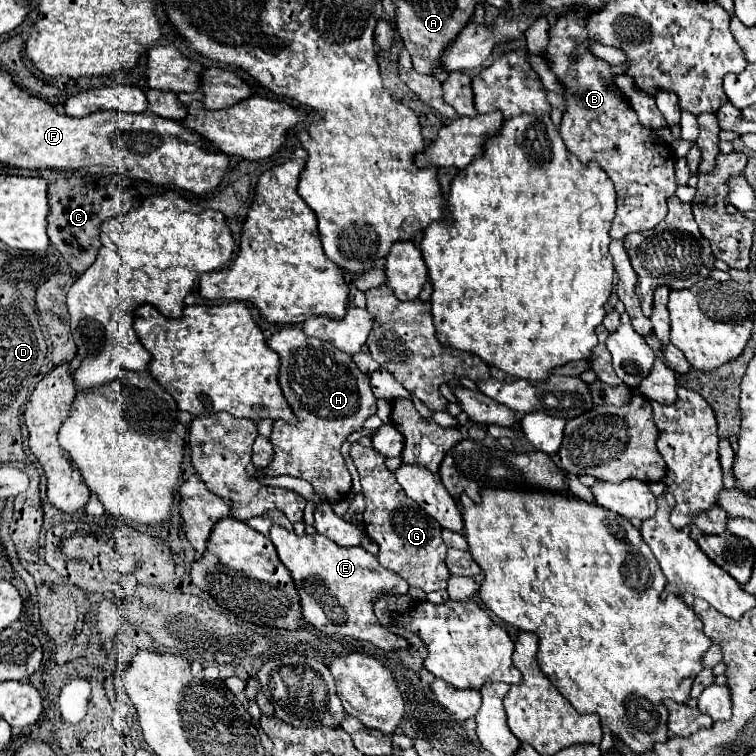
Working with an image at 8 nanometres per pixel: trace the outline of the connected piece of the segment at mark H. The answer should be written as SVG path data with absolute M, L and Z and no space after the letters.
M282 327L272 333L266 345L280 355L278 383L298 421L296 431L288 431L288 437L280 437L276 425L272 427L270 443L274 445L274 461L262 471L266 477L292 475L306 479L322 501L338 503L352 489L352 477L340 455L340 445L376 413L370 377L358 369L352 355L338 351L328 341L304 335L302 329Z

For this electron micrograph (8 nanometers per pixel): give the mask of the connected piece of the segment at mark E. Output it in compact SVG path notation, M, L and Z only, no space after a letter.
M272 525L268 537L272 539L282 565L294 579L300 595L302 619L310 627L316 627L322 633L342 635L342 639L352 637L356 641L368 643L372 643L374 639L388 639L388 647L377 647L384 651L409 647L406 639L384 629L372 611L372 603L378 597L390 593L396 585L398 593L408 593L408 583L402 581L402 577L398 577L396 573L382 569L374 555L366 553L362 547L340 547L320 533L298 537L296 533L286 531L280 525Z

